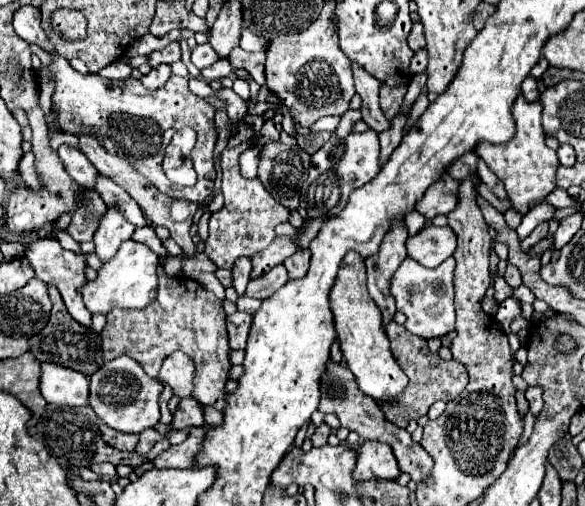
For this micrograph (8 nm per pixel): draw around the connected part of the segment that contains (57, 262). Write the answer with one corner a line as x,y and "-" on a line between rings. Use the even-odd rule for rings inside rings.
45,237
45,239
35,239
31,243
27,243
27,249
25,249
25,257
29,259
29,263
33,265
35,269
35,275
37,279
41,279
43,283
49,283
53,287
59,289
61,297
63,297
63,303
67,307
67,313
83,327
89,327
91,325
91,313
87,311
83,299
81,299
81,283
85,283
85,259
83,255
75,255
71,251
65,251
59,241
51,239
51,237

